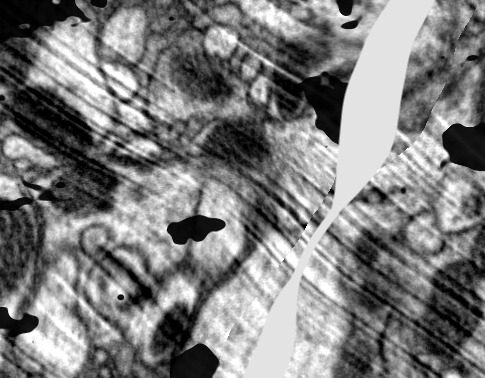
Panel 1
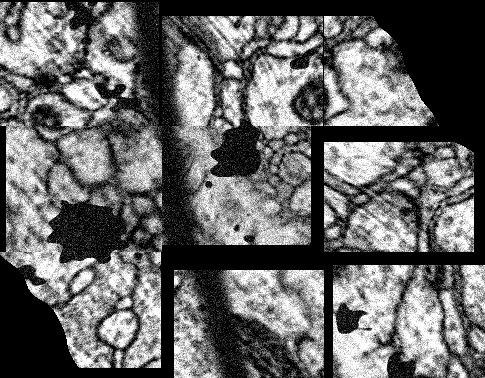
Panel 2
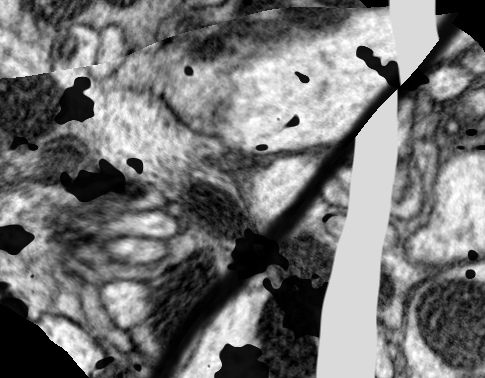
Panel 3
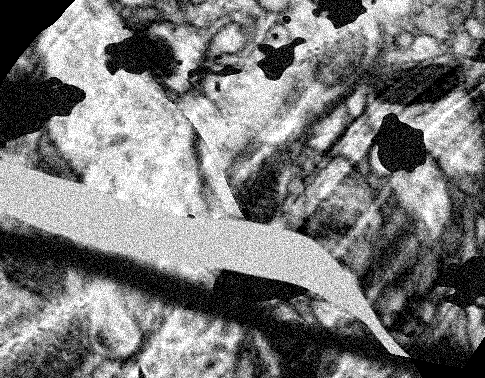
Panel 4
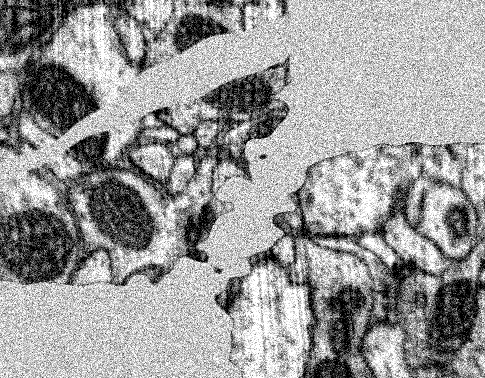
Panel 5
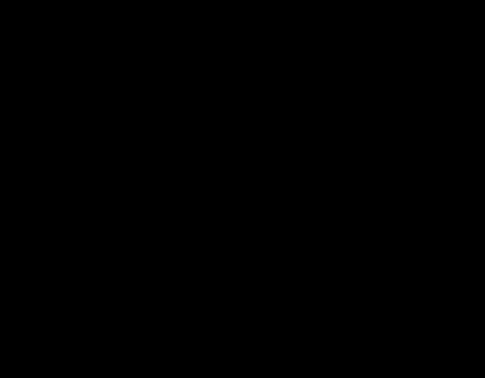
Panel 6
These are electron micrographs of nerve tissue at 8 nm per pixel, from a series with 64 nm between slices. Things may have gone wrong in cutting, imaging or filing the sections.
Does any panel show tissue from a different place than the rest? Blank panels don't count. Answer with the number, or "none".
2

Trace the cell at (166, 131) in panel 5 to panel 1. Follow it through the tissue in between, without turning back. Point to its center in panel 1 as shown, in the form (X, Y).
(108, 146)

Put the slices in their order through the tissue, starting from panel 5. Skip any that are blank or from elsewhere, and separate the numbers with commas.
5, 3, 1, 4

